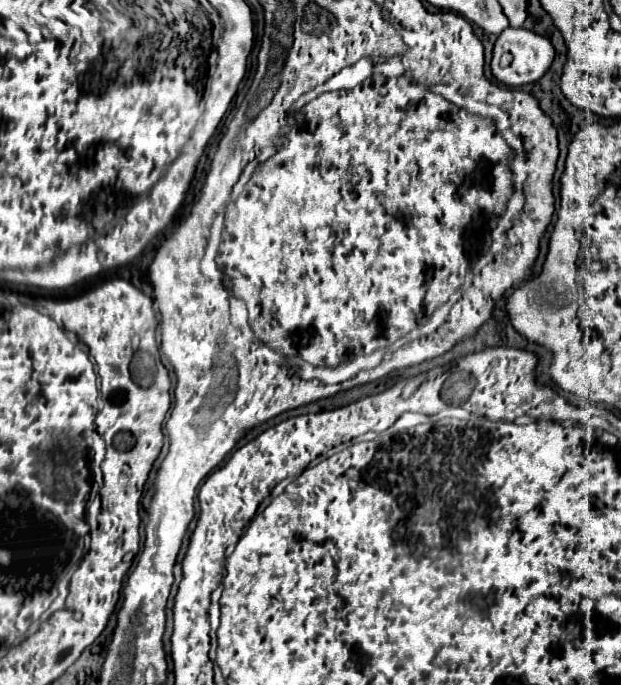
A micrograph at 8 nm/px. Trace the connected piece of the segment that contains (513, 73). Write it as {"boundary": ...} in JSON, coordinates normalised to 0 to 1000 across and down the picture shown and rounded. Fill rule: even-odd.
{"boundary":[[[820,38],[797,61],[794,85],[791,85],[791,108],[813,126],[855,123],[855,120],[865,120],[884,102],[890,85],[894,85],[894,73],[890,73],[887,61],[878,53],[868,53],[868,50],[862,50],[855,44],[845,44],[845,41],[823,41]],[[810,76],[820,76],[826,82],[823,93],[813,96],[813,99],[804,93]]]}

